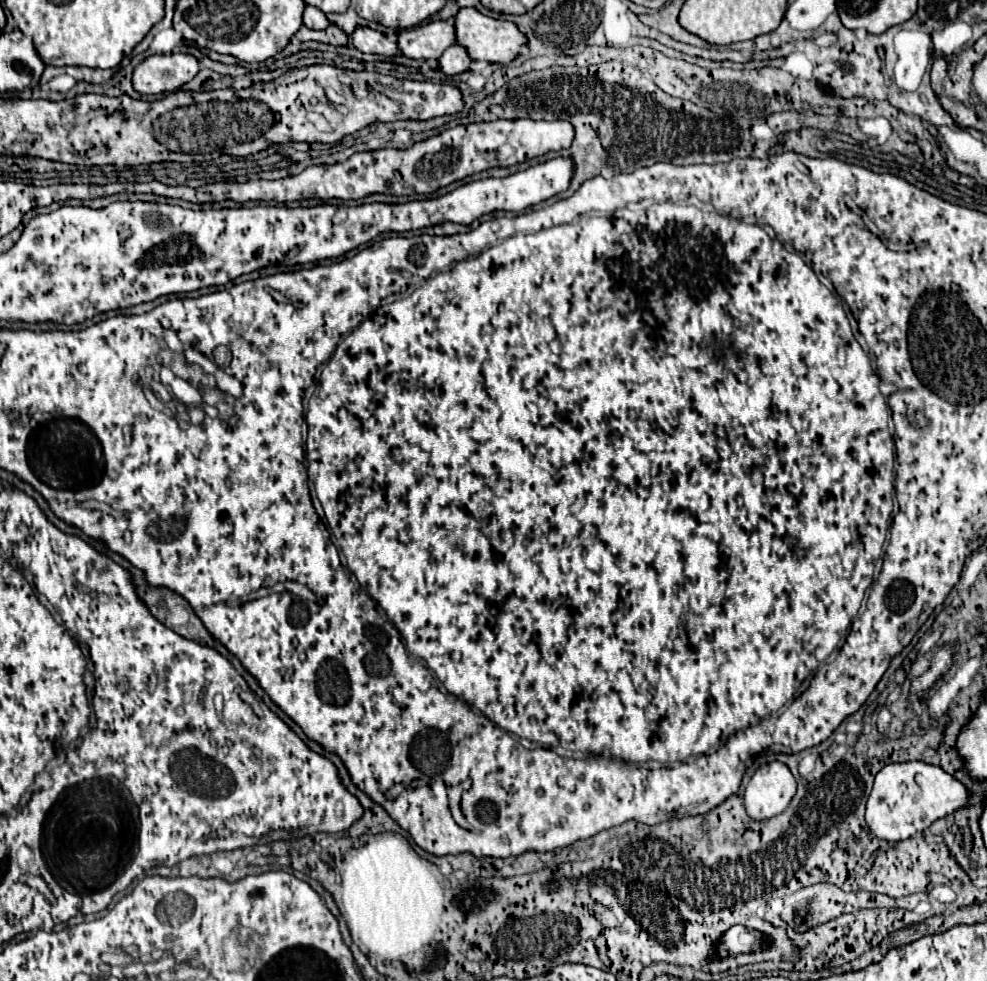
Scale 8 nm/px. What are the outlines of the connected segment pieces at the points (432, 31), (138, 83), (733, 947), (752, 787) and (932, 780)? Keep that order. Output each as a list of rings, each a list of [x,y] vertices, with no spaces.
[[[437,20],[437,22],[427,22],[417,28],[401,30],[397,38],[399,52],[407,58],[415,60],[425,60],[433,58],[437,60],[445,48],[455,44],[455,28],[451,22]]]
[[[153,54],[133,70],[133,88],[139,94],[163,94],[179,90],[199,70],[191,54]]]
[[[731,926],[725,934],[721,934],[721,938],[713,942],[713,950],[717,958],[763,952],[767,944],[763,944],[761,940],[763,940],[763,932],[749,930],[745,926]]]
[[[781,762],[761,766],[745,788],[745,810],[753,820],[767,820],[781,814],[795,796],[797,782]]]
[[[927,762],[887,764],[875,776],[875,784],[867,800],[865,820],[877,838],[883,838],[887,842],[899,842],[921,834],[925,828],[929,828],[929,824],[953,814],[953,810],[969,806],[969,798],[971,792],[939,766]]]

